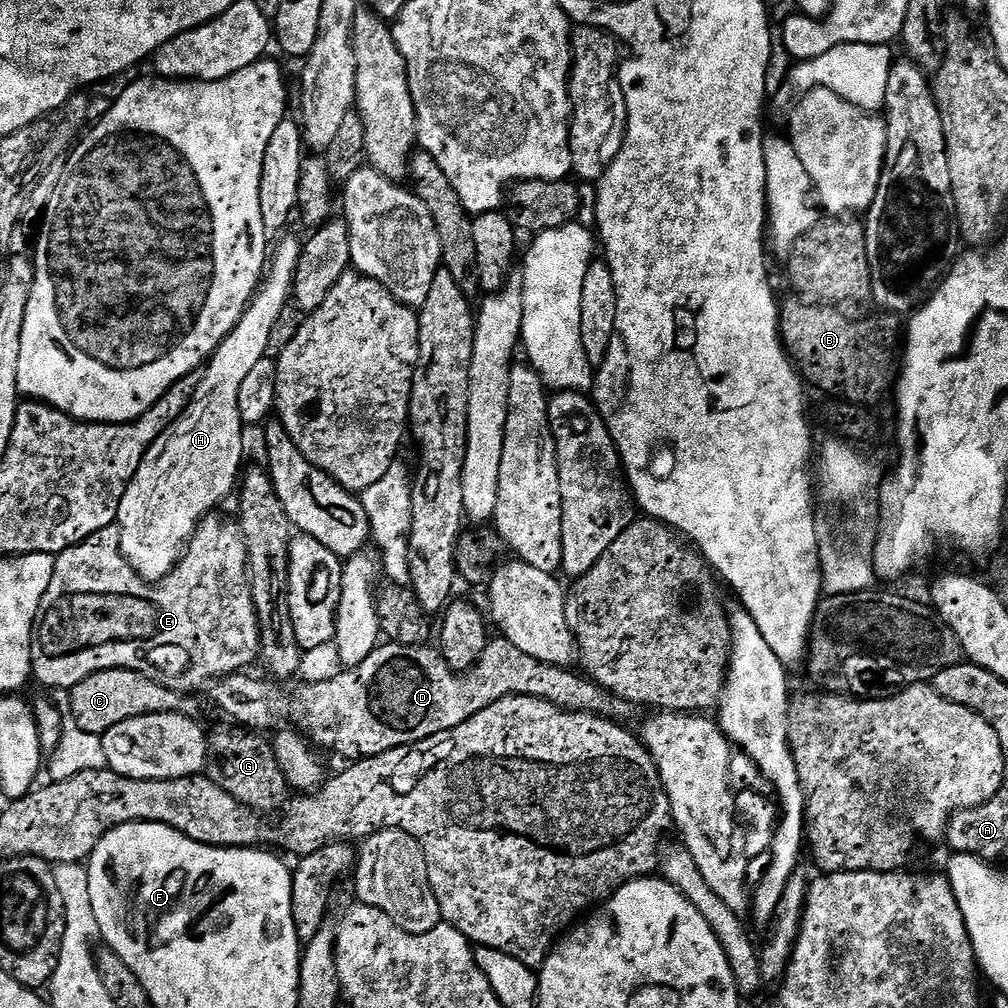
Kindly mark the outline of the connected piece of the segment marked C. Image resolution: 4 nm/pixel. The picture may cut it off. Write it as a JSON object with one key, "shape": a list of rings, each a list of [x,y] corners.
{"shape":[[[111,668],[90,674],[82,678],[70,689],[72,694],[72,706],[70,719],[78,722],[86,734],[94,734],[103,737],[110,726],[118,726],[118,722],[130,722],[130,718],[138,718],[146,714],[166,714],[177,712],[183,716],[199,717],[200,704],[197,697],[192,694],[175,692],[165,684],[150,679],[146,674],[126,670],[125,668]]]}

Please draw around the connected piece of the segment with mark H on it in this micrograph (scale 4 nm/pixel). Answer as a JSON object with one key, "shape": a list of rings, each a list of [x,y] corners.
{"shape":[[[287,236],[283,237],[285,240],[277,250],[275,247],[266,277],[256,289],[256,295],[248,303],[242,318],[207,361],[192,403],[184,411],[184,415],[175,420],[168,431],[157,438],[154,446],[150,446],[146,458],[142,458],[142,466],[138,466],[138,474],[134,474],[122,498],[122,506],[116,515],[120,529],[120,553],[144,580],[155,582],[167,578],[180,563],[201,522],[207,516],[213,515],[219,509],[216,507],[231,492],[233,495],[237,487],[238,477],[242,472],[240,463],[245,463],[246,460],[242,448],[245,423],[238,414],[238,392],[242,390],[246,374],[250,374],[250,370],[254,370],[254,366],[258,366],[258,362],[262,362],[268,356],[268,343],[270,334],[274,334],[274,322],[278,322],[278,314],[282,314],[282,310],[289,307],[292,300],[292,283],[296,277],[302,244],[299,239],[296,241],[294,237]]]}

